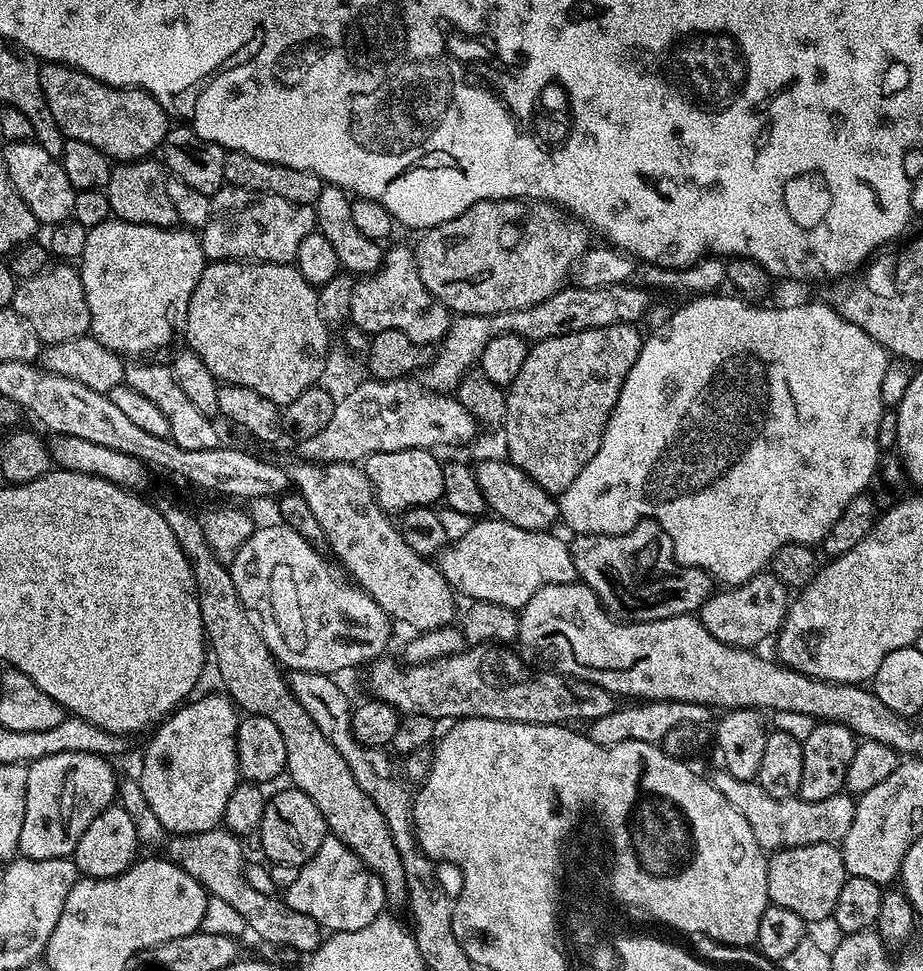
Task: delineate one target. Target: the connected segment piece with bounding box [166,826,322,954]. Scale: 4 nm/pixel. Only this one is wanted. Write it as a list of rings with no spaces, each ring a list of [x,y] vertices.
[[[217,826],[189,836],[172,836],[166,844],[166,856],[179,868],[186,870],[190,878],[197,880],[209,897],[228,902],[245,920],[247,931],[265,940],[268,946],[294,946],[294,950],[301,954],[315,952],[322,943],[320,924],[307,914],[288,907],[283,899],[254,890],[254,886],[246,882],[242,871],[246,860],[243,858],[244,848],[240,844],[243,844],[241,837],[235,836],[223,826]]]

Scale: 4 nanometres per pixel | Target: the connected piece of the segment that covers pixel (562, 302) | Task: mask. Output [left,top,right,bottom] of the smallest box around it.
[422,282,653,393]

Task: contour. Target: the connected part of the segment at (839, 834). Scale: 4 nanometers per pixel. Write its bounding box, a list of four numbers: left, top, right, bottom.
[710,770,856,854]

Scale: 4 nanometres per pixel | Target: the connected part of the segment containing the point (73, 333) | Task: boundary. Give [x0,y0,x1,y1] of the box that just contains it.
[10,262,90,346]

